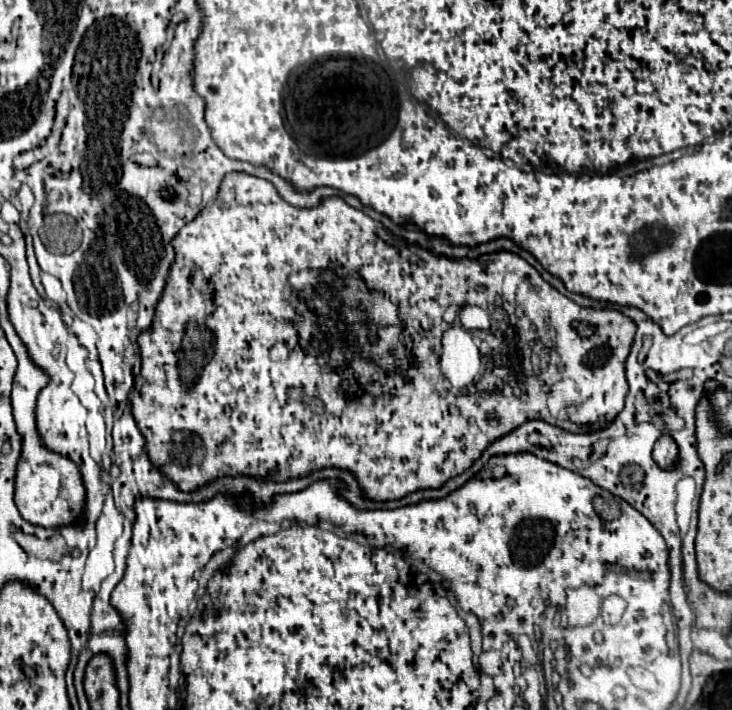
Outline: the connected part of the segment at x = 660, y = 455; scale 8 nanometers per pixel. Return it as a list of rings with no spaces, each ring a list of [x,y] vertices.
[[[666,435],[654,447],[654,461],[664,469],[668,469],[668,467],[672,467],[676,463],[676,459],[678,459],[676,455],[678,455],[676,443]]]

